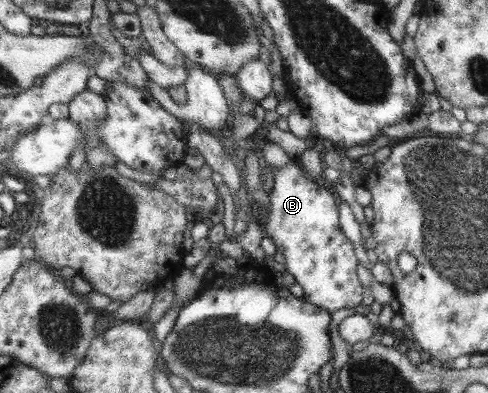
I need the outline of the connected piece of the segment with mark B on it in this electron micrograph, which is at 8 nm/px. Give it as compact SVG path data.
M290 159L282 168L271 166L273 183L270 204L265 220L261 222L264 236L271 239L277 252L283 254L285 270L303 290L302 299L315 306L335 312L339 308L353 308L361 302L361 284L357 280L355 268L357 260L353 256L351 243L337 226L337 204L325 187L317 186L304 177L297 159Z

